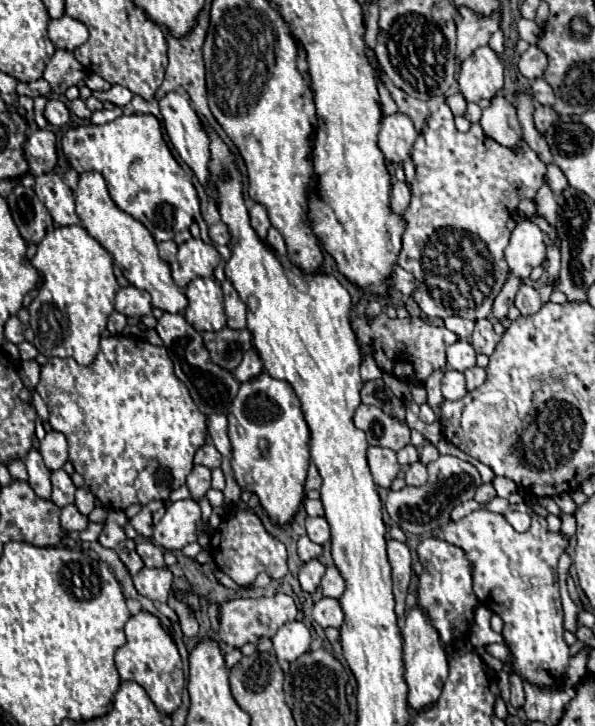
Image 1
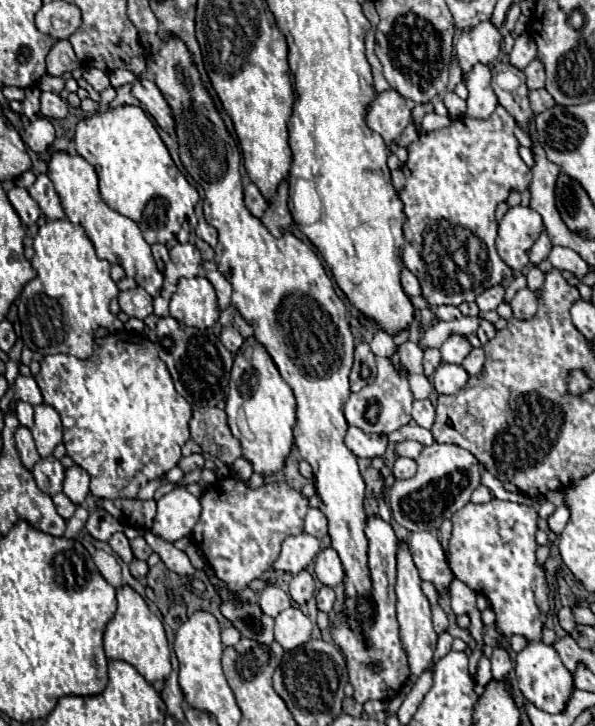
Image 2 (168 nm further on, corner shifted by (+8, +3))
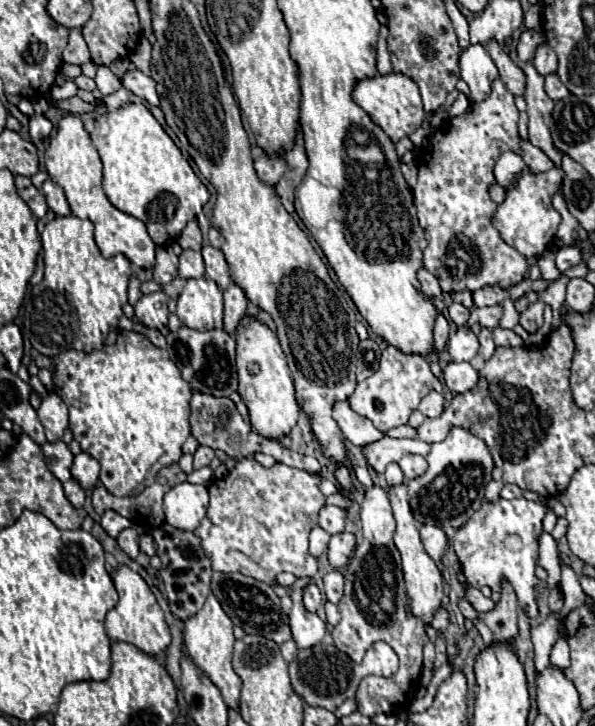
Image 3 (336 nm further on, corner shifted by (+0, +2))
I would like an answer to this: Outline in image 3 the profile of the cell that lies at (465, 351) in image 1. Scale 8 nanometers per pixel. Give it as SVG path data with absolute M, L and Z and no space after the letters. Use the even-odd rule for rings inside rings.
M458 328L448 340L448 352L454 362L470 362L478 354L478 338L470 328Z

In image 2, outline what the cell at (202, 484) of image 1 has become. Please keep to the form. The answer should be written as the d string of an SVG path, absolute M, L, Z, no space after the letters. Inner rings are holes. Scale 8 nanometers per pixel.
M188 455L188 457L182 457L180 463L178 463L178 467L180 467L184 473L202 469L202 467L204 467L204 457L202 457L202 455Z

